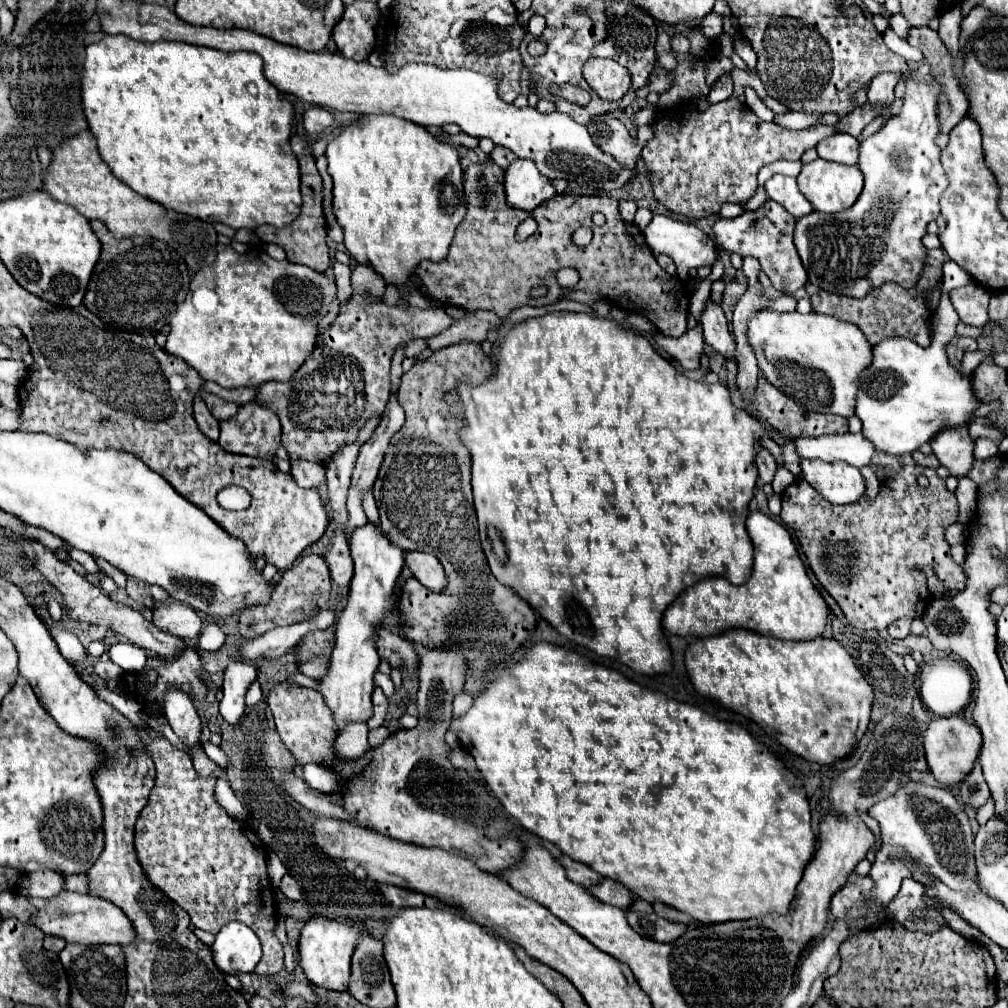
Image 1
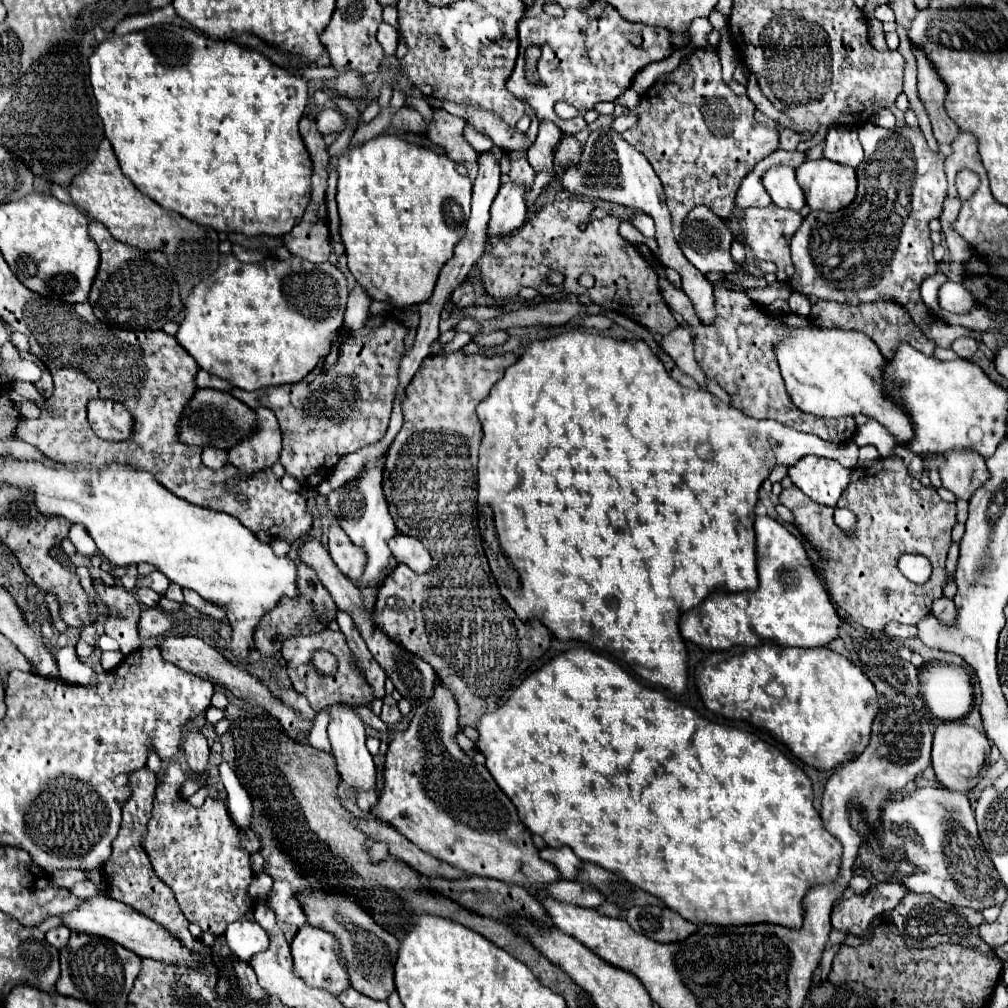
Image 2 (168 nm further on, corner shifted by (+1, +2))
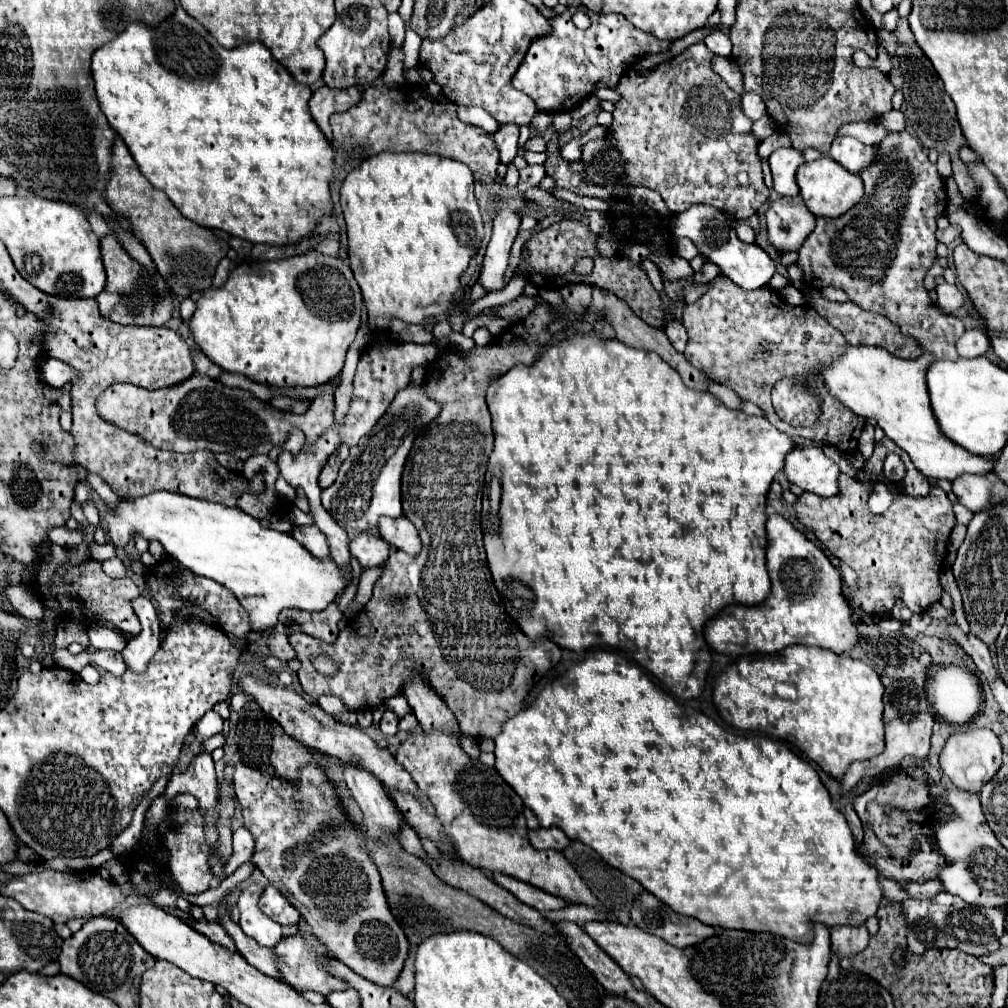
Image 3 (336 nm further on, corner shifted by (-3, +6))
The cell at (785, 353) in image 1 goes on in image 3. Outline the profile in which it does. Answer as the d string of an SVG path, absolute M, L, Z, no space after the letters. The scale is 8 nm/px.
M878 346L846 348L840 360L820 370L826 388L844 406L864 418L872 418L902 450L908 452L914 466L928 478L954 480L962 474L988 474L994 470L994 456L976 456L950 438L944 438L930 406L930 394L926 386L926 368L932 364L930 354L922 354L916 360L902 360Z

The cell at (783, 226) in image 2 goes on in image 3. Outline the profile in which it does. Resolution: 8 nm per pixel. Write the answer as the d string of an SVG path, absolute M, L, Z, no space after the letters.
M784 196L770 204L766 224L770 244L778 252L790 252L798 250L804 238L808 238L808 234L814 230L816 216L804 206L800 196Z

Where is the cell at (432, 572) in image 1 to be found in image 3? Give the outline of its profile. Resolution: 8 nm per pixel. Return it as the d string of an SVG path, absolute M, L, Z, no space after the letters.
M382 516L378 520L378 532L388 544L392 544L398 550L404 550L412 556L420 552L418 530L414 528L414 524L406 516L400 516L400 518Z

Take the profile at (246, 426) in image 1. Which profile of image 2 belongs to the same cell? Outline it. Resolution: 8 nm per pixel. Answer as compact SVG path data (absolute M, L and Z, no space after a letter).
M268 408L256 410L256 428L238 446L228 450L228 462L246 474L270 468L282 448L282 432L276 416Z

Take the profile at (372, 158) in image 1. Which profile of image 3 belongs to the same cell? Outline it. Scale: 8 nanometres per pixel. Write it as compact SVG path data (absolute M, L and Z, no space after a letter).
M384 152L360 162L346 176L340 204L348 226L350 268L364 296L370 330L390 330L392 318L420 324L424 318L442 316L462 302L460 278L484 240L484 222L474 198L474 178L468 166L434 154Z

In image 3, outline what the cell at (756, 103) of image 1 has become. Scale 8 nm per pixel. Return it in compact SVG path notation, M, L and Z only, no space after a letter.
M766 114L766 116L762 116L760 120L756 120L756 122L752 124L752 132L754 132L754 136L758 138L758 142L766 140L768 136L772 136L772 134L774 134L774 122L772 122L772 118Z

